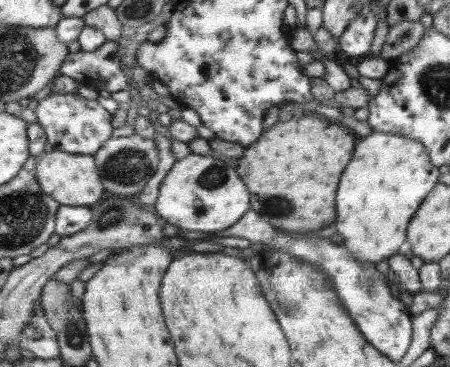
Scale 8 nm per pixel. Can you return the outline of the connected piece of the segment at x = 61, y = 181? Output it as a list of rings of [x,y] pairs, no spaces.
[[[55,148],[51,152],[43,151],[37,157],[36,176],[45,194],[51,195],[60,205],[90,207],[101,202],[103,186],[93,155],[68,153]]]

